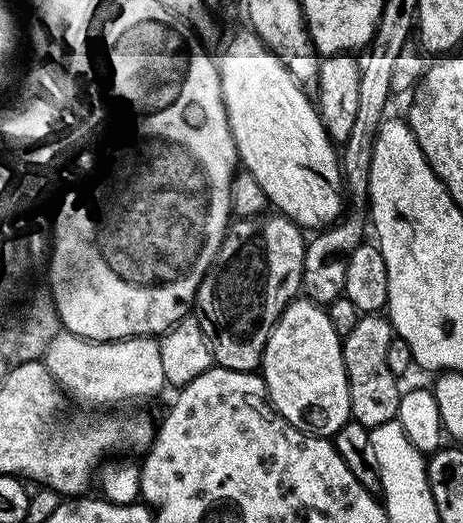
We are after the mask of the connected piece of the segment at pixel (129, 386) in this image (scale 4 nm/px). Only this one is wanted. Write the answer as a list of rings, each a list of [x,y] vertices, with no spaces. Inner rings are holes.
[[[60,332],[50,343],[43,358],[49,374],[66,394],[81,405],[121,405],[124,401],[137,401],[140,397],[153,397],[167,382],[163,373],[161,341],[156,336],[126,337],[123,341],[89,341],[73,333]]]

